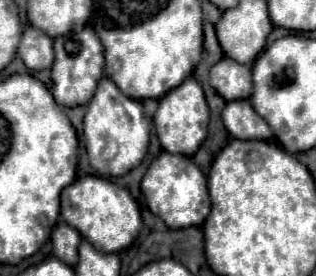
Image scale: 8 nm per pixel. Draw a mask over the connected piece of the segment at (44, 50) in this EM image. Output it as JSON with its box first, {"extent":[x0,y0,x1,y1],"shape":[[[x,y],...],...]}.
{"extent":[17,27,53,71],"shape":[[[27,27],[17,55],[23,59],[27,69],[41,71],[41,69],[51,69],[53,65],[53,39],[45,35],[41,29]]]}

